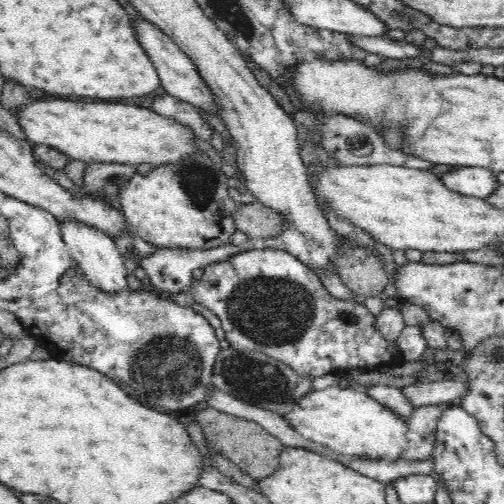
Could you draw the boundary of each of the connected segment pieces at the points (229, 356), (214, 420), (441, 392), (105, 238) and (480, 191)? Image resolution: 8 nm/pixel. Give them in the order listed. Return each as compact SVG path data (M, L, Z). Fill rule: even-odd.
M221 349L213 368L212 382L215 388L243 400L249 405L259 406L278 414L298 406L296 401L312 389L311 379L300 376L291 366L255 350Z
M212 407L200 410L195 415L195 420L202 428L205 440L213 446L213 450L218 454L221 452L248 476L259 480L274 474L280 468L280 453L285 444L257 422L226 414Z
M465 377L446 378L442 381L423 381L401 389L408 401L415 407L428 405L446 406L468 392L468 379Z
M59 221L62 239L70 250L72 258L78 264L78 271L86 277L92 285L107 293L121 293L127 291L128 283L124 258L116 248L115 240L108 234L92 225L78 221Z
M447 167L438 176L449 190L480 199L488 198L500 186L496 173L482 167Z

